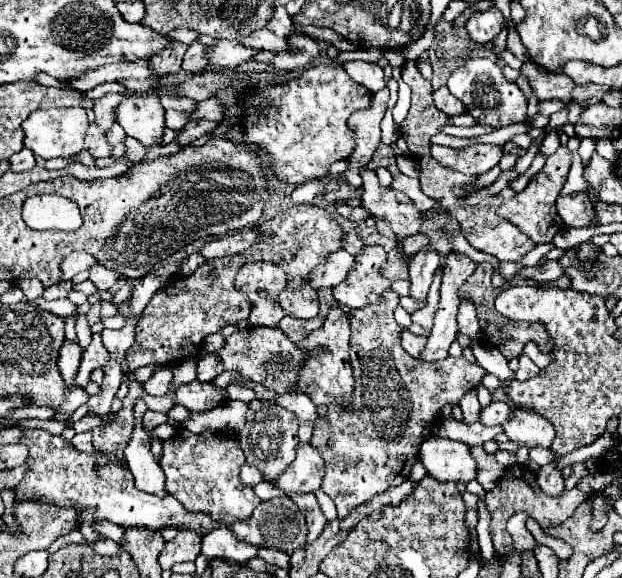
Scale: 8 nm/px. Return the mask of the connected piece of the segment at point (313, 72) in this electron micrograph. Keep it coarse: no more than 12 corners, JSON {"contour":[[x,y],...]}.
{"contour":[[319,64],[237,98],[243,142],[285,184],[347,160],[373,94]]}

